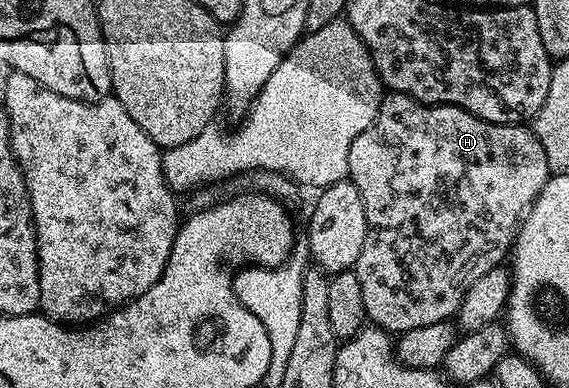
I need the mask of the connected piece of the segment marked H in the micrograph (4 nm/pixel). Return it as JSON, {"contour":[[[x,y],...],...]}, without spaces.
{"contour":[[[386,91],[381,98],[375,122],[351,142],[351,154],[347,154],[347,177],[361,191],[363,206],[367,214],[369,229],[363,242],[363,254],[359,254],[355,271],[359,278],[359,286],[363,289],[363,306],[370,325],[384,329],[390,334],[400,334],[407,330],[419,330],[419,326],[431,326],[431,322],[452,321],[461,309],[467,290],[483,278],[493,268],[502,263],[501,259],[510,255],[513,242],[529,208],[539,198],[543,186],[549,180],[551,169],[547,162],[547,154],[543,154],[543,146],[539,142],[536,131],[525,124],[496,124],[487,122],[459,106],[450,104],[420,104],[407,94]]]}

